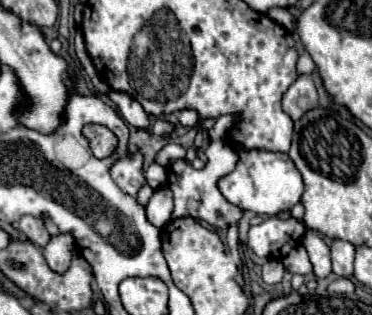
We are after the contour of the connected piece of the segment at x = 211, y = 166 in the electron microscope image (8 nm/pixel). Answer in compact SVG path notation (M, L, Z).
M208 134L208 137L210 143L205 150L207 163L204 168L196 170L186 160L176 160L172 166L168 166L168 188L174 192L174 214L172 214L172 218L190 216L190 218L196 218L196 220L204 220L214 228L226 230L228 226L232 226L234 222L240 220L242 210L238 210L238 206L226 202L222 192L218 190L218 178L222 178L230 170L234 170L234 166L238 162L238 154L228 144L224 144L222 140L224 136L218 138L218 140L210 140L210 134Z

